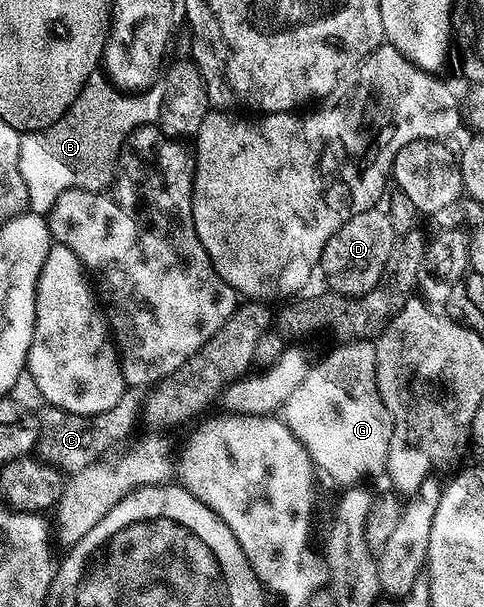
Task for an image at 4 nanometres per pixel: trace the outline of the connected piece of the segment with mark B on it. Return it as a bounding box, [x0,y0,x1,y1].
[19,72,162,215]

